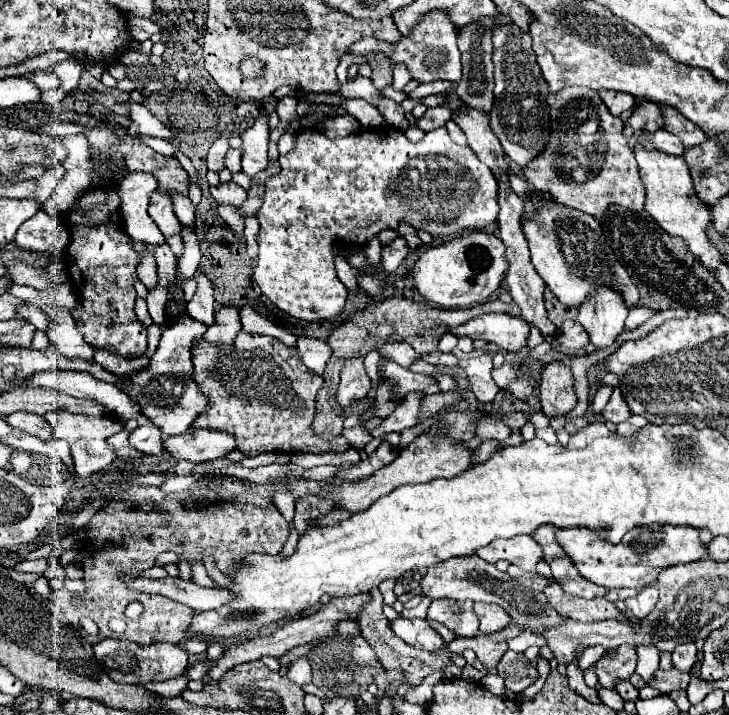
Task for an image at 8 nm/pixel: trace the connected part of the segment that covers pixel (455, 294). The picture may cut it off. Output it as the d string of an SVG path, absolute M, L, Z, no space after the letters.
M475 230L469 236L455 236L451 240L433 242L425 248L409 270L409 280L425 302L437 304L437 308L443 310L455 310L487 302L487 298L499 288L505 272L507 262L503 258L503 242L493 234Z

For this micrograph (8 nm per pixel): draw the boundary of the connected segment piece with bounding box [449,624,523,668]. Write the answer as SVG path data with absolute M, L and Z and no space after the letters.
M509 624L507 628L503 628L495 634L477 634L473 638L453 640L449 644L449 650L455 654L461 654L465 648L471 648L485 668L495 668L499 664L501 656L507 652L507 640L519 636L521 630L523 628L517 624Z

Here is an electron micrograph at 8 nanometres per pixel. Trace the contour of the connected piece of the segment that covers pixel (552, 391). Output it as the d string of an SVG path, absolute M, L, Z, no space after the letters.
M555 360L541 374L541 406L547 416L561 416L575 408L575 378L567 360Z

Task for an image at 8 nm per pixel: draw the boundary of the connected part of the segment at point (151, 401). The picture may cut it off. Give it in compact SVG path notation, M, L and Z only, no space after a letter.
M177 282L177 290L173 292L173 302L175 302L175 316L173 316L173 322L171 326L167 326L163 330L163 336L161 336L161 342L157 348L163 348L163 350L157 350L155 356L153 356L153 364L131 376L129 380L133 382L133 388L127 390L127 394L141 404L143 408L143 414L153 422L157 424L163 434L171 436L171 434L183 434L187 432L195 418L203 412L209 410L211 402L209 398L199 390L195 378L193 378L193 360L191 360L191 348L193 348L193 340L201 338L207 328L201 326L201 322L193 320L187 316L185 312L185 298L183 298L183 284Z

